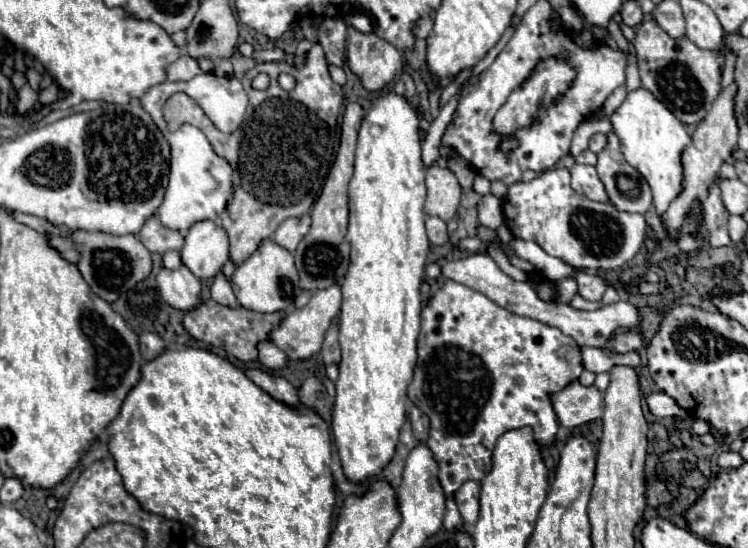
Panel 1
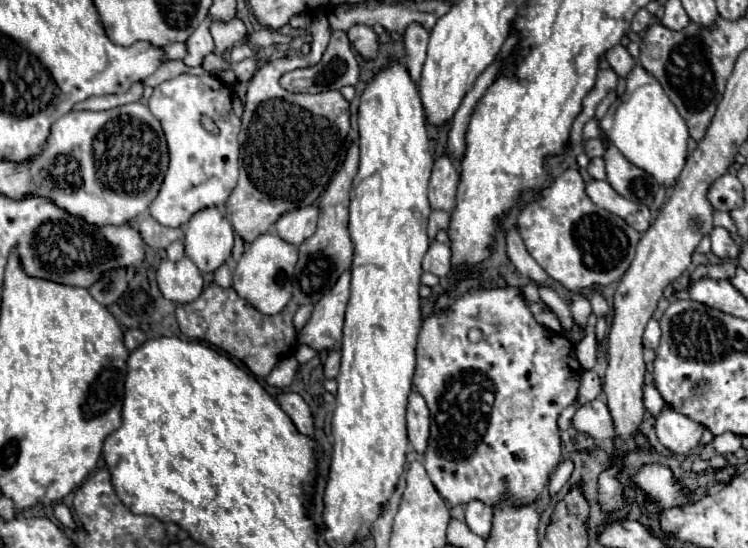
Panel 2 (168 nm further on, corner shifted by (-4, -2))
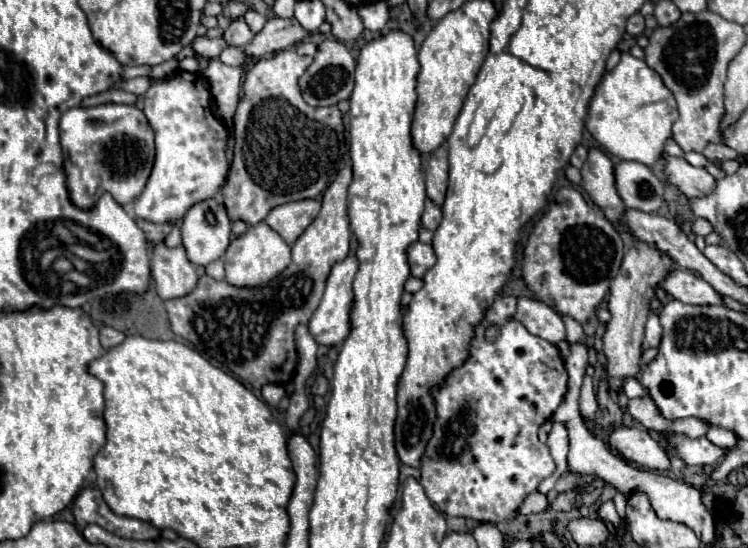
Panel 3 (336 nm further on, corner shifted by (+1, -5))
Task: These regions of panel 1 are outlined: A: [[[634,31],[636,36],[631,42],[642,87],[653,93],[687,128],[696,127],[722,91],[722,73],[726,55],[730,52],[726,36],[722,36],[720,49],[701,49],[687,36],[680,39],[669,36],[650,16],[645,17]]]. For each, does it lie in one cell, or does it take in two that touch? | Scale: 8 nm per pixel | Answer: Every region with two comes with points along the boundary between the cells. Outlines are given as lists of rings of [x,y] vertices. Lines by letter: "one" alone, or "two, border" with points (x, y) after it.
A: one

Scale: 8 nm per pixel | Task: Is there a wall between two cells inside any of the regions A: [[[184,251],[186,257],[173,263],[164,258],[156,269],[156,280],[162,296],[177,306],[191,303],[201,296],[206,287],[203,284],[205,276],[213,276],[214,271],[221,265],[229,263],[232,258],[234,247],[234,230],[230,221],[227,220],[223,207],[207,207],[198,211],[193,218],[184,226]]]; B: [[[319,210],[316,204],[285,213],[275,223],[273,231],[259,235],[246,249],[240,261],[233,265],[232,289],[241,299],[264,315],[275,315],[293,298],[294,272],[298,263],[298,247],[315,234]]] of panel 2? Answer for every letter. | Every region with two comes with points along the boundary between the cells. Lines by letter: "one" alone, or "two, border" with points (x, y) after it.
A: two, border (186, 255), (196, 266), (205, 275)
B: two, border (272, 231), (286, 242), (290, 242), (297, 247)

